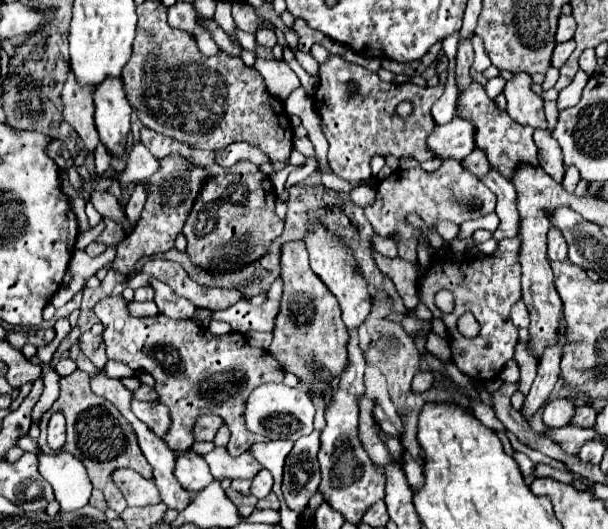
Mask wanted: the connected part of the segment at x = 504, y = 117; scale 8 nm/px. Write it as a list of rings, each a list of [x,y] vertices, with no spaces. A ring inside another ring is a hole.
[[[473,82],[465,92],[459,94],[457,98],[457,116],[467,118],[475,124],[477,134],[475,134],[475,142],[479,148],[483,148],[487,152],[487,158],[491,162],[491,168],[499,170],[503,176],[511,178],[515,168],[521,162],[527,164],[537,164],[537,148],[533,142],[533,128],[525,128],[523,124],[517,124],[509,118],[509,114],[505,110],[501,110],[485,92],[485,88],[477,82]]]

